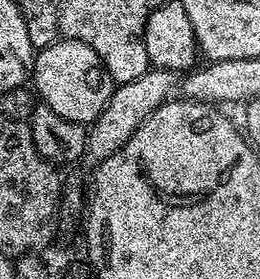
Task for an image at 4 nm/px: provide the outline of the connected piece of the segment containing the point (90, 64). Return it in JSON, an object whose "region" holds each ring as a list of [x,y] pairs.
{"region":[[[54,41],[51,45],[43,45],[37,50],[32,66],[32,85],[38,88],[41,104],[52,107],[56,115],[64,115],[69,121],[93,123],[102,114],[108,99],[114,94],[116,82],[106,73],[104,63],[88,43],[79,41]]]}

